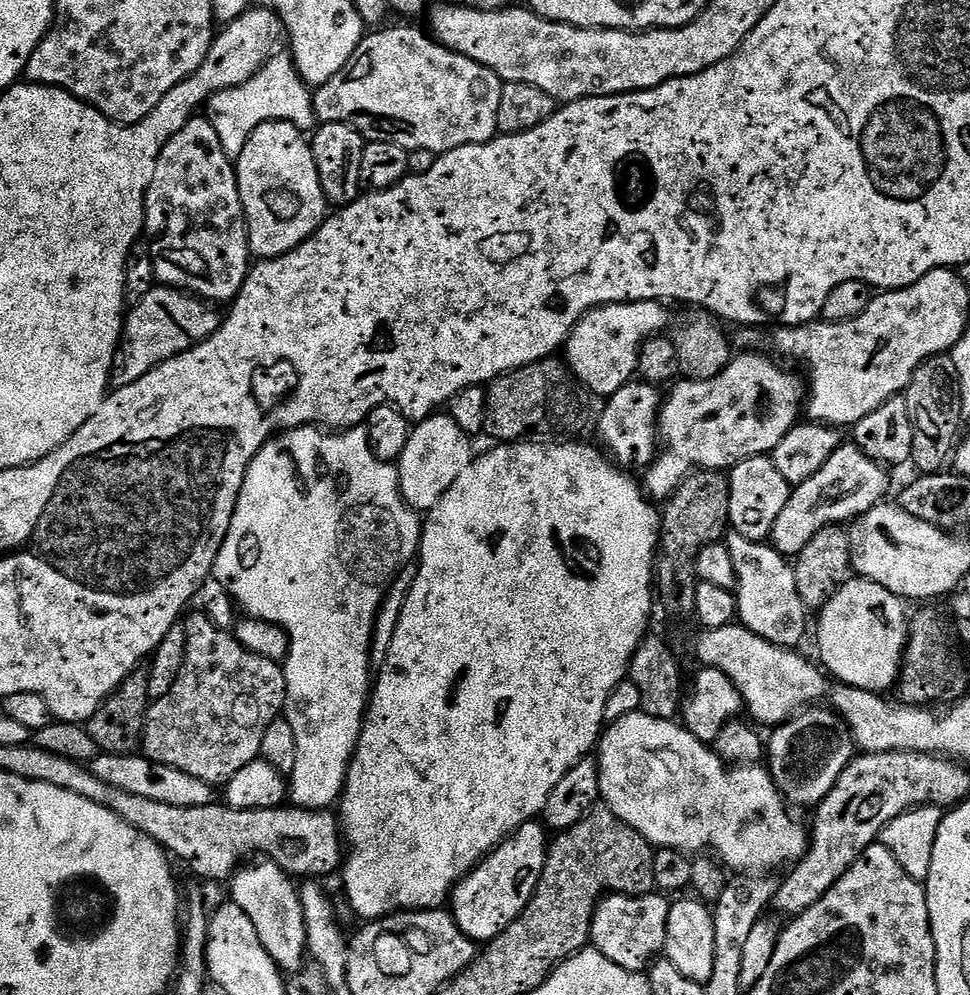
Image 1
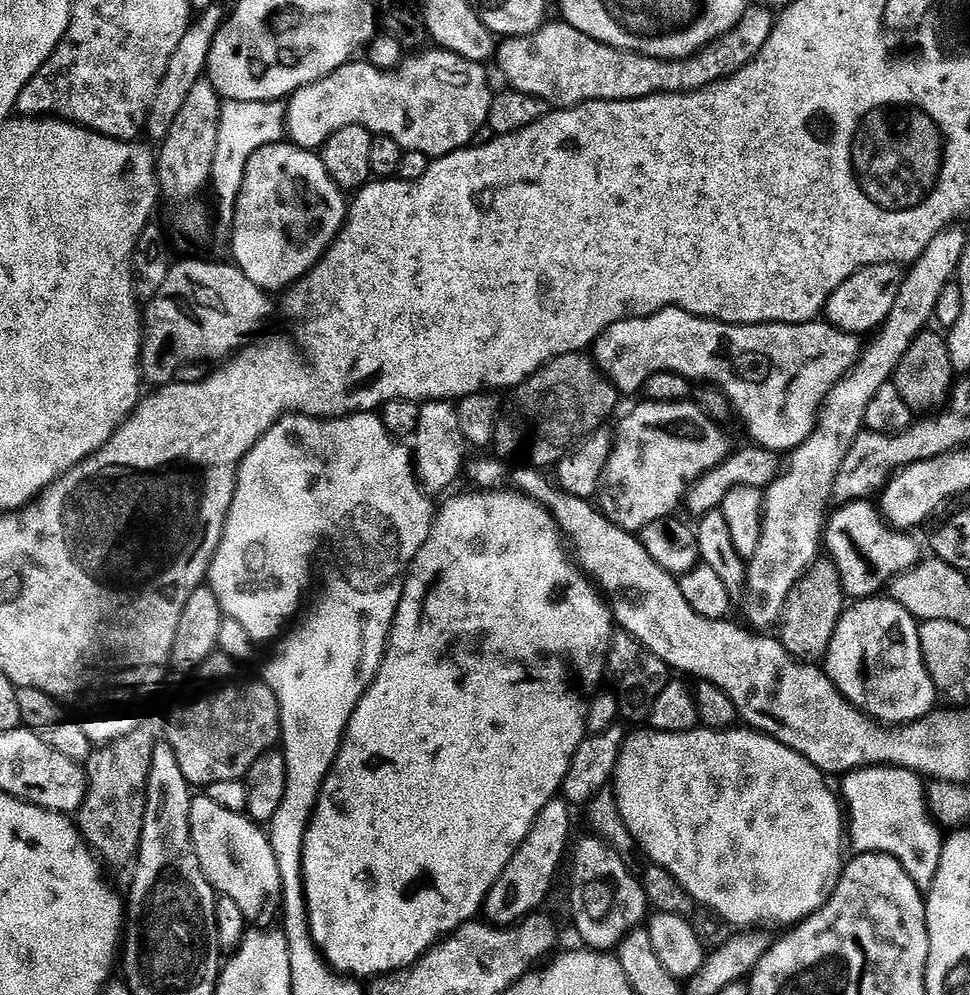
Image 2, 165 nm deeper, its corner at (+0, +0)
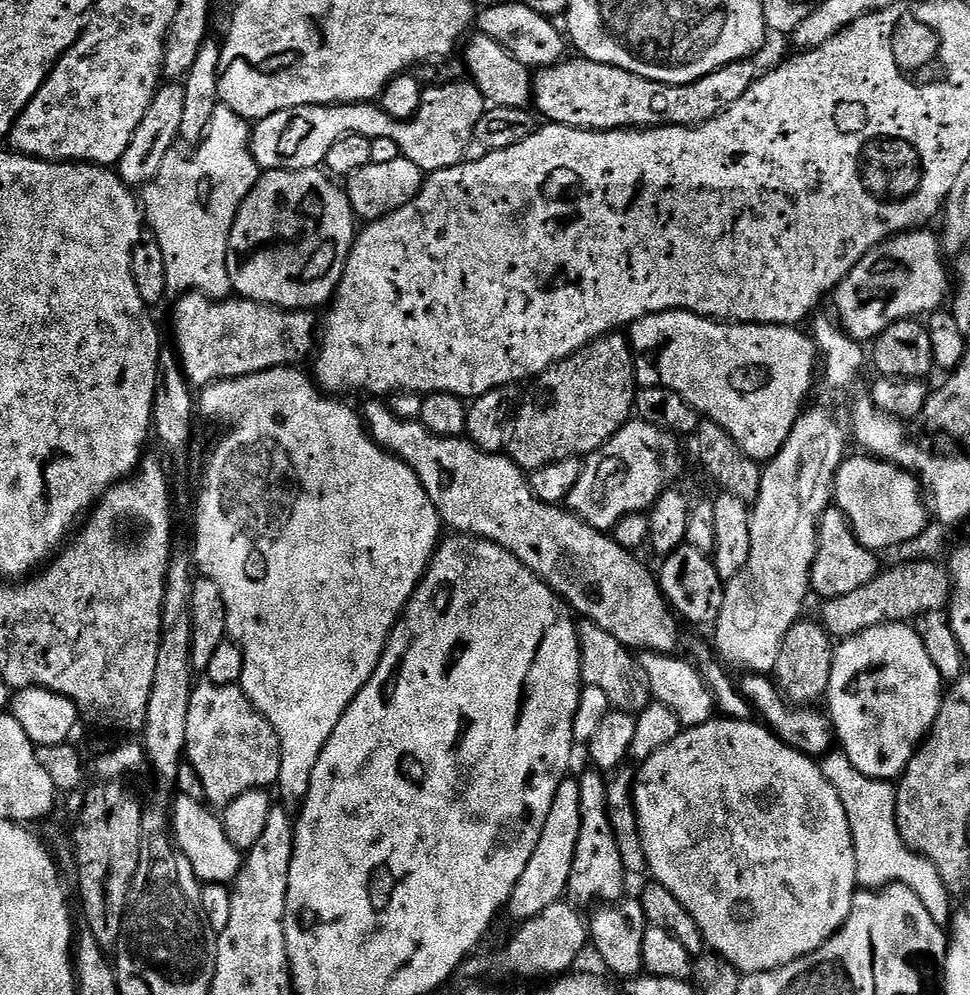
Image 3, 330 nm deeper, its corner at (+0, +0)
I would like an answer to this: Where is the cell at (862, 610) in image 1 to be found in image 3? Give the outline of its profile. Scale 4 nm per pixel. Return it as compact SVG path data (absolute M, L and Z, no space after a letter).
M907 623L902 624L883 624L882 626L874 626L870 630L862 630L862 634L852 636L848 640L839 641L835 645L832 653L832 669L830 670L830 686L826 697L826 705L828 704L827 715L832 721L834 736L840 739L839 747L845 756L850 758L850 762L854 762L854 766L862 774L866 774L866 778L874 778L875 780L895 781L903 776L907 770L908 764L912 761L912 757L916 755L919 747L924 742L924 737L932 730L932 724L938 718L940 713L940 701L942 699L942 679L934 663L930 662L930 657L923 646L922 638L916 633L915 627L909 626Z

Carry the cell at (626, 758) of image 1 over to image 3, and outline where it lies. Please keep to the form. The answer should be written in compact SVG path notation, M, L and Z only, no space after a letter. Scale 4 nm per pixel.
M713 718L697 728L681 730L674 742L650 754L650 758L643 760L636 768L636 786L632 790L632 797L636 803L642 850L646 850L651 879L666 886L666 890L670 890L670 894L674 894L674 898L678 898L678 902L690 910L694 922L698 922L698 930L702 930L705 945L711 951L719 952L720 957L730 962L740 973L769 972L794 962L821 948L846 922L858 885L850 822L846 818L842 798L838 798L838 790L826 782L823 767L813 757L805 756L798 749L781 742L776 733L763 723Z

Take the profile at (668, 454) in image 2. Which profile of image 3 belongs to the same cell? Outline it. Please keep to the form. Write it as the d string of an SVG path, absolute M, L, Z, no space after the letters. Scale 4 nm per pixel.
M639 418L629 420L624 428L618 430L618 434L614 434L614 438L610 438L600 449L591 461L592 468L581 467L578 482L568 495L567 507L600 532L611 533L622 518L635 512L647 513L655 506L657 498L671 485L668 483L680 472L680 448L682 452L681 441L671 432L660 432L658 426L650 426Z

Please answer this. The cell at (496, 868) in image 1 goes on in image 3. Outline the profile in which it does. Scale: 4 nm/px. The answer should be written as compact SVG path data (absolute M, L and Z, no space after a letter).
M566 778L558 786L558 794L554 794L554 806L550 806L546 826L542 826L542 838L538 838L538 846L534 846L534 854L530 854L530 862L526 862L526 870L522 870L522 878L518 878L512 896L508 899L506 912L509 912L516 922L534 918L542 914L542 910L546 910L548 906L565 899L570 882L570 866L574 866L574 850L578 850L578 834L581 830L580 781Z

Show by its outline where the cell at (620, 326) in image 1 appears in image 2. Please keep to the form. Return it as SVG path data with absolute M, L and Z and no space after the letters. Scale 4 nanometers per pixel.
M675 307L664 308L653 316L637 316L634 320L623 320L610 326L595 342L594 359L597 368L620 394L639 393L656 372L673 372L693 382L705 380L714 384L727 394L735 415L744 419L749 434L756 439L753 441L759 447L788 454L810 438L824 407L824 399L834 390L836 383L860 363L860 340L859 335L833 328L827 322L722 324L718 320L692 316L686 310Z

